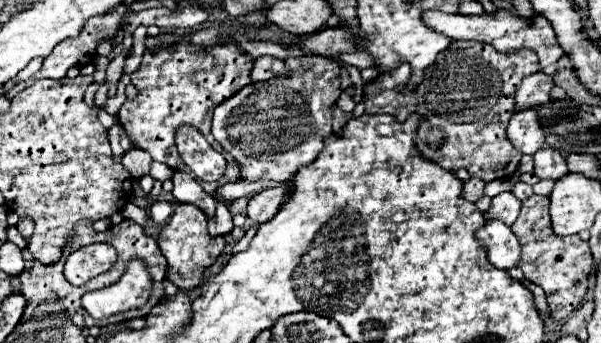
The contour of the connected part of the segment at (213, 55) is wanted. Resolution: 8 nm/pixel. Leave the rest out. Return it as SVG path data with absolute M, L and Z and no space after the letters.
M177 43L175 47L157 53L145 53L139 69L131 73L131 83L137 87L137 97L127 99L121 105L117 121L143 151L151 153L155 161L185 171L173 141L177 125L193 125L217 151L223 153L221 145L211 137L211 115L217 103L229 99L241 87L251 83L251 65L253 59L235 47L209 47L207 53L197 51L197 47L189 43Z

